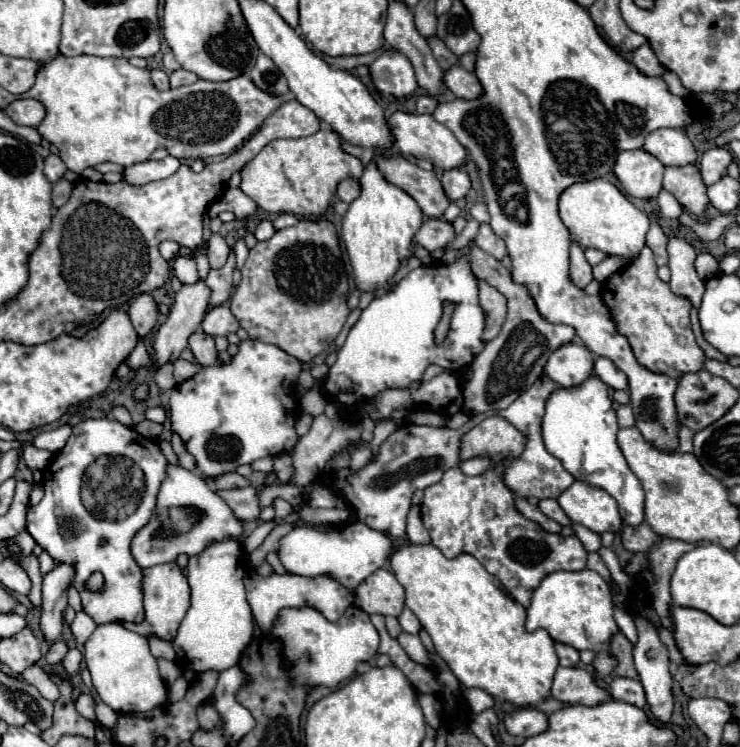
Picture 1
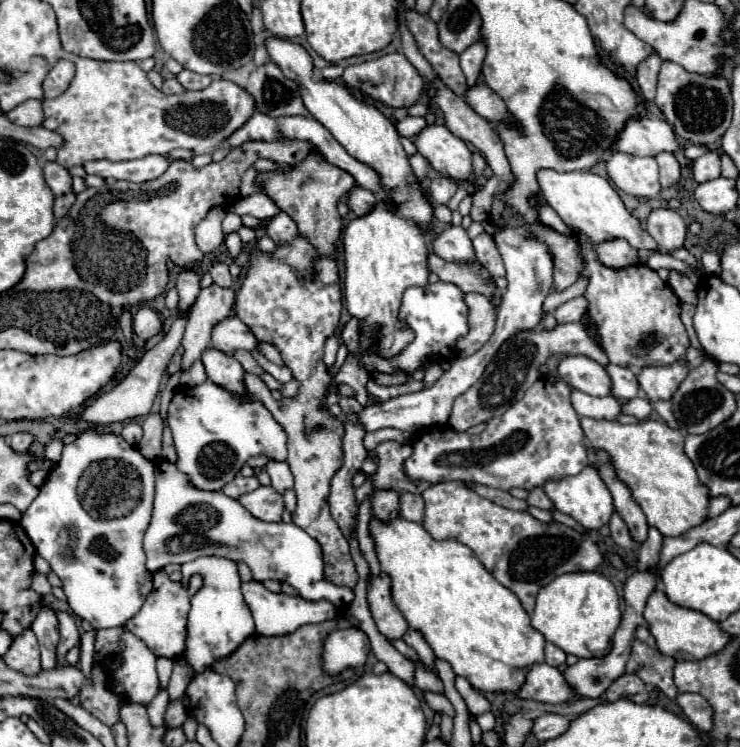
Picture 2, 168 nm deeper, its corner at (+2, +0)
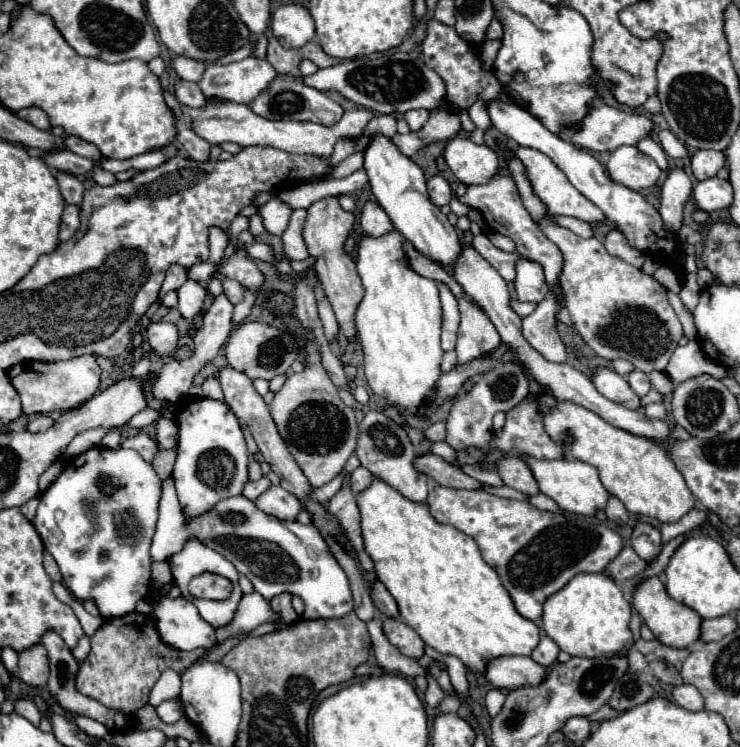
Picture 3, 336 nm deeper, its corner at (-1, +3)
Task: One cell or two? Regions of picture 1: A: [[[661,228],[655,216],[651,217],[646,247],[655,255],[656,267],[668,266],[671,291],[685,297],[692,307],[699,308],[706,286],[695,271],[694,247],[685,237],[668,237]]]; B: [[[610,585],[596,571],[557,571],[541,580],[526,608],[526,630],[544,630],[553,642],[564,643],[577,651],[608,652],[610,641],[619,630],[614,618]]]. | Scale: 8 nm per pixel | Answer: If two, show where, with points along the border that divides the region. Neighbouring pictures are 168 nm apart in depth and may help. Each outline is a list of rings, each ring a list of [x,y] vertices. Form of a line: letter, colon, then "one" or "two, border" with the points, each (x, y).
A: two, border (668, 237), (665, 240), (668, 265)
B: one

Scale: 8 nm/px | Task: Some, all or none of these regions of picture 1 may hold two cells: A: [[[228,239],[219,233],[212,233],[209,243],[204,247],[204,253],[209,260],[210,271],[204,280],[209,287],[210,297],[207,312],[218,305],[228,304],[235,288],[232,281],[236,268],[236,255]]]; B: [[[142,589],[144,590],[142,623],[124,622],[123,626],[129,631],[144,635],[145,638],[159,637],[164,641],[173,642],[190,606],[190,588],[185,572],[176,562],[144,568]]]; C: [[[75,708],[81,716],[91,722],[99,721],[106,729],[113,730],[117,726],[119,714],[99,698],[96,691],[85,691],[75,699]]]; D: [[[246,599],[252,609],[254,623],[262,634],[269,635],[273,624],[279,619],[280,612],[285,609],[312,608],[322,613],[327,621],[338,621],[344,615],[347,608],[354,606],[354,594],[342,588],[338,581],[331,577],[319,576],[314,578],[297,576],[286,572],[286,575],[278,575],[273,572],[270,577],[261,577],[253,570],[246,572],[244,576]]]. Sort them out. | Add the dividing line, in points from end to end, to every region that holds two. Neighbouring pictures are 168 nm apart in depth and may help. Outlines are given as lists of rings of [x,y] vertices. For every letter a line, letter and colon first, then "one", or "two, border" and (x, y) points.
A: two, border (232, 250), (220, 268), (210, 269)
B: one
C: two, border (87, 692), (94, 701), (94, 715), (96, 719)
D: one

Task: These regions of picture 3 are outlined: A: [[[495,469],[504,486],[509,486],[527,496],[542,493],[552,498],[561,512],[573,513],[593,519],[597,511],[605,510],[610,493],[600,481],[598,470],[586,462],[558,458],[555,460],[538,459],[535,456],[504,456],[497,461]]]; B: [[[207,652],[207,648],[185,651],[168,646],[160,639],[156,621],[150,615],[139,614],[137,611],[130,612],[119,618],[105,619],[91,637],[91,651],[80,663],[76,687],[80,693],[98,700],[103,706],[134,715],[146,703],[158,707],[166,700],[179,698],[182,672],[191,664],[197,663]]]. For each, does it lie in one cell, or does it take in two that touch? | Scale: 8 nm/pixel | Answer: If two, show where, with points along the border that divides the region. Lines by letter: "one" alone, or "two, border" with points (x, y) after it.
A: two, border (518, 457), (526, 464), (533, 475), (540, 492)
B: two, border (180, 675), (172, 669), (166, 669), (150, 688), (148, 702)

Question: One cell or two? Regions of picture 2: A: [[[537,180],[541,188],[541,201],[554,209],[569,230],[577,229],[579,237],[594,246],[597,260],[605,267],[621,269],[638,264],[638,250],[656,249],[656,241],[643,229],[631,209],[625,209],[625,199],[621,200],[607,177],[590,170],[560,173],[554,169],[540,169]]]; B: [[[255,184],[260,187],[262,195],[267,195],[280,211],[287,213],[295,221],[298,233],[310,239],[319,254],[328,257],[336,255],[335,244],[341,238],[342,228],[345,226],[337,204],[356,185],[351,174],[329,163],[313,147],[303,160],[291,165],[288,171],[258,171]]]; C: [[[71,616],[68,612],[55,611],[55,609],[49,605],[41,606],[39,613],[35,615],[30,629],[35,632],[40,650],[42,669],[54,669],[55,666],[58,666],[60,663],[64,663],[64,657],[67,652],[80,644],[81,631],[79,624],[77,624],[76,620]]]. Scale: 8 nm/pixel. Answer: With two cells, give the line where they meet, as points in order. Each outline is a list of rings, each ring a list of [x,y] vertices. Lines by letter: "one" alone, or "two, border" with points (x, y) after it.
A: two, border (594, 246), (605, 240), (622, 238), (637, 250)
B: one
C: two, border (56, 611), (59, 640), (55, 647), (55, 654), (59, 663)

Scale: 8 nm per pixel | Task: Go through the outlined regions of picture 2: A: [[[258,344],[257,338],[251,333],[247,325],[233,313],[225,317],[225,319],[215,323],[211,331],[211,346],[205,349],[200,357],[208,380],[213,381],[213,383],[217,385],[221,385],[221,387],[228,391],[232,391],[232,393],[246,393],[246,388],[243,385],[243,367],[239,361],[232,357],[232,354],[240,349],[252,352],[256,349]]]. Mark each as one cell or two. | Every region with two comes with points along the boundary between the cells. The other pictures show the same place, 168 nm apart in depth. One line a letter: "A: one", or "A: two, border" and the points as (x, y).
A: two, border (211, 346), (221, 350), (231, 355)

